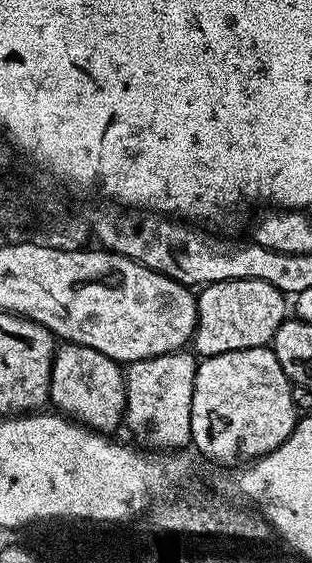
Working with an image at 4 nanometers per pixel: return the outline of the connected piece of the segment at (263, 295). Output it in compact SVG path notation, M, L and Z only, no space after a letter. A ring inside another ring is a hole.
M224 280L211 282L197 291L198 319L192 350L202 358L220 356L244 348L270 346L276 328L288 317L288 298L264 280Z

